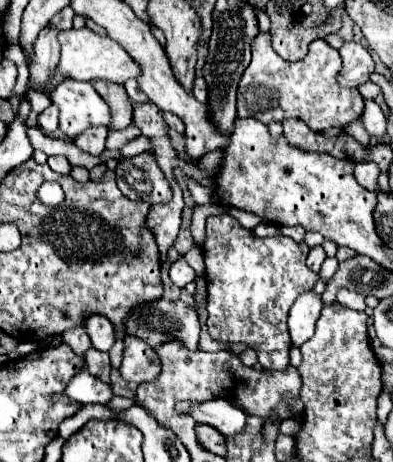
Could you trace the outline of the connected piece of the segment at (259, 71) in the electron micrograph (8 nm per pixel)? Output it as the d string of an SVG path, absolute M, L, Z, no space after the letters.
M259 32L251 44L253 60L247 66L237 94L237 116L257 118L263 124L283 122L287 118L303 120L311 130L323 132L327 128L345 128L363 114L363 98L357 88L343 88L337 84L341 70L341 56L325 40L313 40L305 60L287 62L275 54L269 32Z

